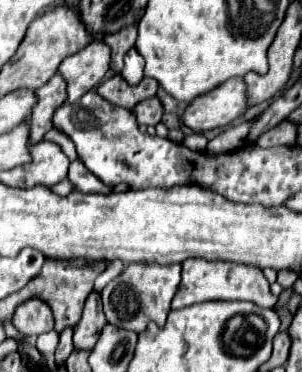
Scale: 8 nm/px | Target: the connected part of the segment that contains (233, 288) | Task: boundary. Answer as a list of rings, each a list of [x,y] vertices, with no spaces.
[[[185,260],[183,280],[171,302],[171,308],[177,310],[209,300],[249,300],[261,308],[273,308],[279,298],[271,294],[269,282],[263,276],[261,268],[251,268],[247,264],[227,264],[221,260],[215,260],[215,264],[211,264],[209,260]]]

